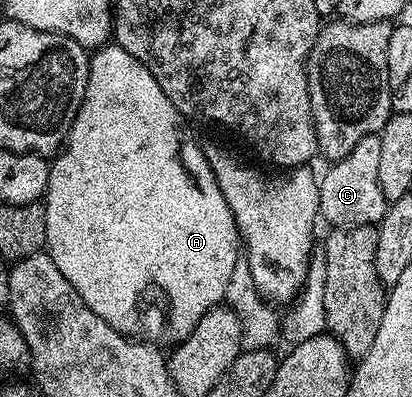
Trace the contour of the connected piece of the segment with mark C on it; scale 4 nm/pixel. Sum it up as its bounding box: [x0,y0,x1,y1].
[318,134,388,228]

